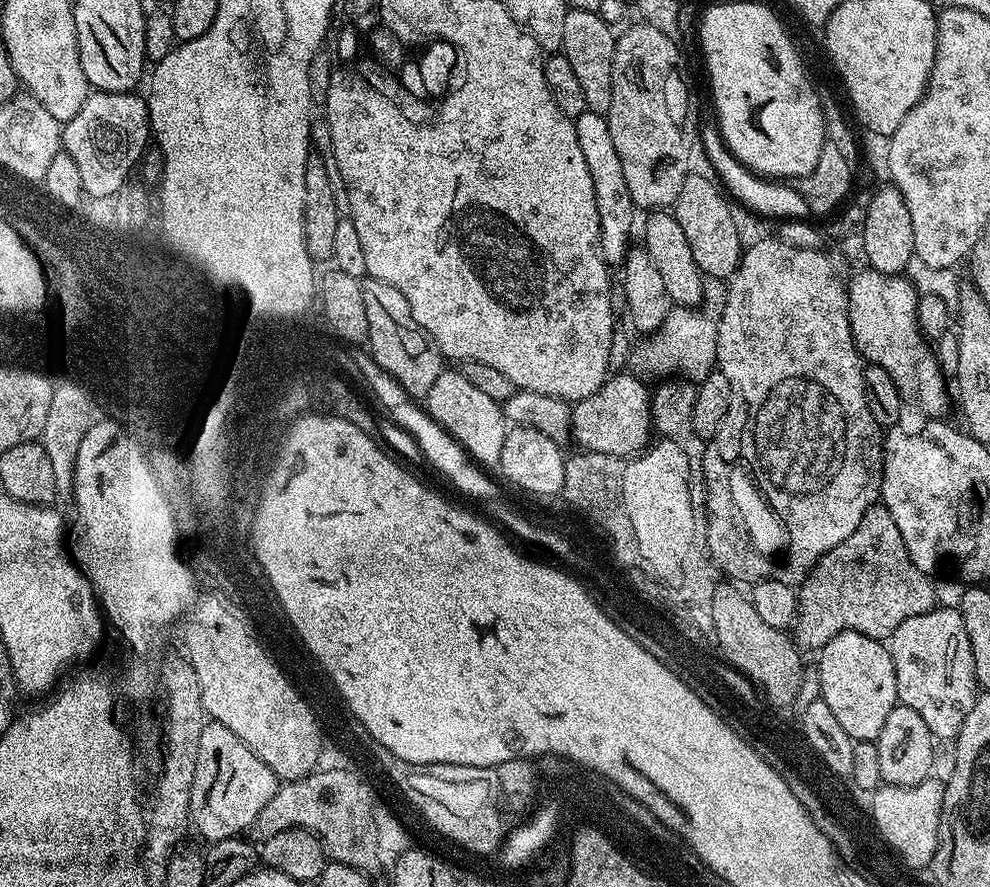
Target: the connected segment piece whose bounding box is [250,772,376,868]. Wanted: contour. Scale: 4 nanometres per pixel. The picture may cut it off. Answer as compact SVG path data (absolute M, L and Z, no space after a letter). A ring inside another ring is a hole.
M341 772L305 781L304 802L294 802L294 786L284 782L277 787L274 798L266 802L266 807L258 810L258 818L254 818L250 836L253 841L263 842L274 838L274 834L289 832L292 828L304 828L308 832L314 832L320 839L329 861L372 868L376 856L368 801L368 792L365 788L360 788L360 780L354 780Z

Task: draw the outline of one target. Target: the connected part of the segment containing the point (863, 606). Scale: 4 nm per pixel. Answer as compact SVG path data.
M877 502L870 510L866 510L862 522L858 522L858 530L854 530L850 538L842 538L842 542L838 542L834 550L827 552L814 565L812 573L804 579L803 584L799 585L794 640L804 650L823 648L839 632L857 632L884 642L891 638L902 622L906 622L906 618L926 614L931 608L937 607L937 604L933 581L928 574L914 566L890 510Z

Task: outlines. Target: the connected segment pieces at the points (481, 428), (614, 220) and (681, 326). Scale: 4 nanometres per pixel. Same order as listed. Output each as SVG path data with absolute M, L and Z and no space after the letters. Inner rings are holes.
M445 370L438 374L430 394L426 398L426 411L468 452L480 466L499 465L502 442L506 442L509 425L504 418L503 407L494 398L482 394L464 377L463 371Z
M585 111L575 117L574 123L578 146L582 146L582 155L586 157L586 170L590 170L590 179L594 182L594 198L600 219L600 255L605 264L620 266L630 249L628 239L632 236L632 212L634 213L630 190L626 186L626 174L622 174L622 158L618 150L614 150L607 115Z
M671 307L659 331L654 332L646 344L634 349L627 368L633 375L648 376L680 375L692 380L704 379L715 369L717 350L717 326L719 321L714 312L695 308Z

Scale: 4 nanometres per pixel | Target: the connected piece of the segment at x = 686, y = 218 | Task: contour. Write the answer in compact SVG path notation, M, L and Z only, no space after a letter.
M689 174L684 177L674 205L674 215L678 226L682 226L686 233L686 242L690 242L694 262L698 262L701 273L708 278L731 278L740 267L740 228L732 217L733 205L729 197L722 191L721 185L711 175L708 176Z

